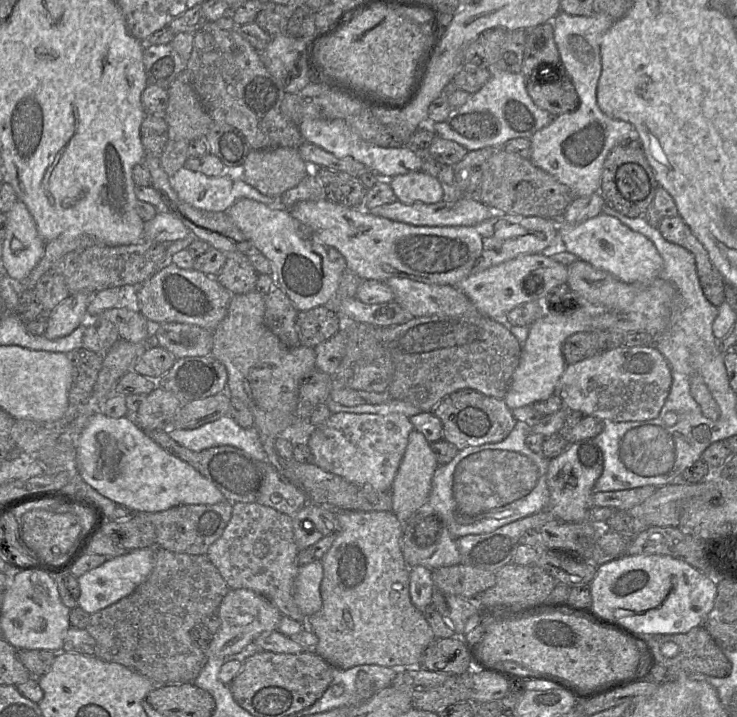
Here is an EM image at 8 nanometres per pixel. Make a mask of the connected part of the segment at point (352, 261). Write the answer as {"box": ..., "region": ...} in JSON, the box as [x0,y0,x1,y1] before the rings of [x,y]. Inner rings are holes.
{"box":[289,199,564,286],"region":[[[326,199],[300,201],[291,207],[289,209],[289,212],[295,219],[303,223],[307,228],[309,228],[308,231],[310,233],[307,239],[313,239],[314,242],[319,242],[323,246],[330,246],[336,248],[345,257],[347,270],[355,273],[362,280],[386,281],[389,278],[400,277],[429,284],[456,286],[460,281],[470,275],[476,274],[492,266],[496,266],[521,255],[542,253],[552,257],[552,255],[564,251],[564,246],[560,243],[558,244],[558,232],[556,224],[556,221],[558,220],[551,220],[535,216],[504,214],[495,211],[495,216],[485,221],[482,221],[474,226],[414,226],[407,223],[376,216],[374,214],[371,214],[365,208],[348,208],[338,204],[334,204]]]}

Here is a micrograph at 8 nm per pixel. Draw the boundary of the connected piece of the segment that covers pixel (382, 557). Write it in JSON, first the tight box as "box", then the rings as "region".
{"box":[302,505,436,670],"region":[[[321,505],[321,506],[328,506],[333,511],[336,512],[337,518],[338,518],[338,523],[339,523],[339,529],[335,533],[335,536],[336,536],[335,541],[333,542],[330,549],[327,551],[327,553],[321,559],[321,562],[323,565],[323,579],[322,579],[321,586],[320,586],[320,592],[321,592],[321,598],[322,598],[322,608],[319,612],[313,614],[312,616],[307,617],[307,619],[304,622],[302,622],[303,628],[310,629],[318,637],[318,643],[314,648],[314,652],[316,652],[319,656],[321,656],[323,659],[325,659],[332,667],[337,667],[342,670],[346,670],[351,667],[358,666],[358,665],[364,665],[364,664],[381,665],[381,666],[391,667],[391,668],[395,668],[395,669],[421,666],[420,662],[421,662],[423,652],[427,648],[427,646],[436,638],[436,636],[435,636],[431,626],[429,625],[428,621],[426,620],[425,616],[413,604],[411,597],[410,597],[410,577],[409,577],[409,568],[410,567],[408,567],[408,565],[406,563],[406,560],[405,560],[403,552],[402,552],[402,545],[401,545],[403,524],[392,511],[366,512],[366,511],[356,511],[356,510],[342,510],[342,509],[336,508],[335,506],[331,506],[331,505]]]}

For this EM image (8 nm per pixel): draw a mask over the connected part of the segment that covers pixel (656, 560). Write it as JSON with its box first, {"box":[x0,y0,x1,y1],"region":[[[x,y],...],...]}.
{"box":[590,555,717,634],"region":[[[622,555],[598,566],[590,583],[592,608],[641,634],[685,634],[704,625],[714,607],[717,581],[668,555]]]}

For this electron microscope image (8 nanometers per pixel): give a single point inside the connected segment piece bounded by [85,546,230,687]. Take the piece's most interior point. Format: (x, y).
(148, 631)

